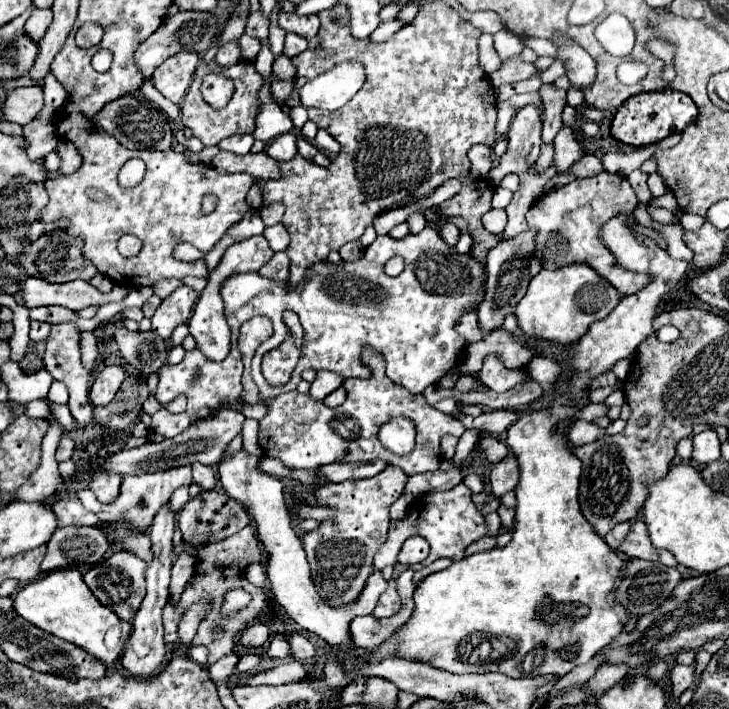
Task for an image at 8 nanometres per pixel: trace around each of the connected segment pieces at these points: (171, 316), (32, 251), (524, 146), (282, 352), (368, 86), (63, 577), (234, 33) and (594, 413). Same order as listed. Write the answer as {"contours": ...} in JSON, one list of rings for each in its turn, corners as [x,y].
{"contours":[[[[186,285],[178,287],[172,295],[168,295],[168,297],[162,301],[162,305],[156,309],[156,313],[154,313],[154,317],[152,317],[152,331],[154,331],[156,335],[160,335],[162,339],[170,339],[172,331],[174,331],[180,323],[186,323],[186,321],[192,317],[192,307],[194,307],[196,299],[198,299],[198,293],[196,293],[192,287],[186,287]]],[[[56,229],[48,235],[42,235],[34,243],[30,243],[20,253],[18,259],[20,259],[20,265],[24,267],[24,271],[30,277],[40,277],[48,283],[68,283],[68,281],[74,281],[74,279],[90,281],[98,273],[96,267],[82,257],[82,239],[72,237],[72,235],[68,235],[66,231],[60,231],[60,229]]],[[[534,105],[522,107],[510,125],[508,131],[508,149],[500,157],[500,165],[490,169],[484,179],[488,179],[492,185],[498,185],[508,173],[522,175],[534,165],[534,161],[540,155],[540,113]]],[[[286,311],[283,319],[288,327],[288,337],[284,339],[284,343],[280,347],[268,351],[262,359],[262,373],[264,373],[264,377],[268,377],[268,381],[272,385],[282,385],[290,379],[292,367],[296,367],[296,363],[298,363],[302,337],[304,337],[304,331],[300,327],[296,313]]],[[[444,1],[422,3],[414,23],[396,31],[386,43],[372,43],[370,39],[356,39],[350,33],[348,21],[350,13],[344,5],[334,5],[330,9],[316,13],[320,19],[320,47],[306,49],[304,53],[292,57],[296,67],[294,91],[288,95],[284,105],[300,105],[300,87],[314,73],[324,73],[342,61],[362,61],[366,67],[366,83],[354,99],[338,111],[318,111],[310,109],[310,121],[326,129],[340,145],[340,155],[330,163],[330,167],[318,167],[312,161],[297,154],[292,161],[282,163],[282,179],[260,181],[264,185],[264,205],[280,201],[286,205],[282,217],[284,227],[292,237],[286,253],[290,257],[290,283],[300,283],[308,271],[308,265],[326,261],[332,249],[340,249],[348,241],[358,241],[364,229],[380,213],[404,203],[412,197],[426,197],[434,193],[446,179],[466,177],[470,171],[468,149],[476,143],[494,145],[496,143],[496,101],[494,89],[488,75],[478,63],[478,37],[482,35],[472,23],[462,19]]],[[[58,569],[52,573],[42,573],[40,579],[24,585],[18,591],[18,595],[14,597],[14,609],[32,625],[82,647],[106,665],[112,665],[122,655],[124,643],[132,633],[130,623],[118,619],[114,611],[100,605],[100,601],[84,583],[82,573],[76,569]]],[[[247,15],[232,17],[227,23],[224,32],[219,36],[218,47],[232,39],[238,39],[244,34],[244,29],[248,20]]],[[[590,403],[590,405],[586,405],[584,409],[580,409],[580,411],[574,415],[574,419],[572,419],[572,421],[578,421],[578,419],[594,421],[594,419],[598,419],[598,417],[604,417],[604,415],[606,415],[606,411],[608,411],[608,407],[606,407],[604,403],[600,403],[600,405]]]]}

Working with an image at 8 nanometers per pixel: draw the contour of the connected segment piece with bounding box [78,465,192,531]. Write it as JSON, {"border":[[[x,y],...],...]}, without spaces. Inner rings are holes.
{"border":[[[190,465],[172,467],[172,469],[166,469],[166,471],[154,471],[154,473],[126,475],[121,484],[120,497],[110,505],[100,503],[90,489],[78,491],[78,499],[82,501],[84,507],[88,507],[91,512],[95,513],[102,523],[128,524],[140,529],[140,531],[146,531],[152,524],[156,511],[164,503],[168,503],[172,491],[176,491],[180,485],[186,485],[186,483],[192,483],[192,467]]]}

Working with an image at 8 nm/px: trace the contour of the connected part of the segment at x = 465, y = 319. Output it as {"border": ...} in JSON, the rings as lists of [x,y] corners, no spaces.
{"border":[[[476,311],[464,313],[464,315],[460,317],[460,321],[458,321],[456,331],[458,331],[466,341],[470,341],[470,343],[476,343],[476,341],[480,341],[480,339],[484,337],[484,333],[480,331],[480,325],[478,325],[478,315],[476,315]]]}

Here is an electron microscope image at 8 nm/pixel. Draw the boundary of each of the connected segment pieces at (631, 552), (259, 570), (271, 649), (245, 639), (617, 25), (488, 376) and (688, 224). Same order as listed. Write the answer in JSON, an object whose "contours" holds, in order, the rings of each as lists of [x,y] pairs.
{"contours":[[[[634,521],[630,527],[630,533],[626,535],[624,543],[618,547],[620,553],[624,553],[628,559],[646,559],[646,561],[656,561],[668,567],[676,567],[676,559],[672,553],[652,547],[648,539],[648,527],[644,521]]],[[[252,563],[252,567],[246,569],[246,579],[248,579],[252,585],[262,587],[264,581],[266,581],[266,571],[264,571],[264,567],[262,567],[260,563]]],[[[274,631],[274,637],[270,637],[270,645],[268,645],[266,655],[270,659],[288,659],[288,657],[292,657],[292,649],[290,649],[290,643],[286,639],[286,633]]],[[[254,623],[254,625],[250,625],[250,627],[244,631],[244,635],[240,637],[240,645],[246,647],[246,649],[258,649],[258,647],[262,647],[262,645],[268,641],[268,637],[270,637],[268,625],[264,625],[264,623]]],[[[610,13],[602,21],[610,21],[610,53],[618,57],[626,57],[636,41],[632,23],[622,13]]],[[[486,355],[484,365],[482,365],[482,383],[486,387],[490,387],[496,393],[504,393],[512,387],[516,387],[518,383],[532,379],[530,373],[526,373],[524,369],[508,369],[500,357],[496,355]]],[[[684,213],[682,219],[680,219],[680,225],[686,229],[686,231],[696,231],[700,229],[700,225],[704,223],[704,219],[700,215],[694,215],[694,213]]]]}

